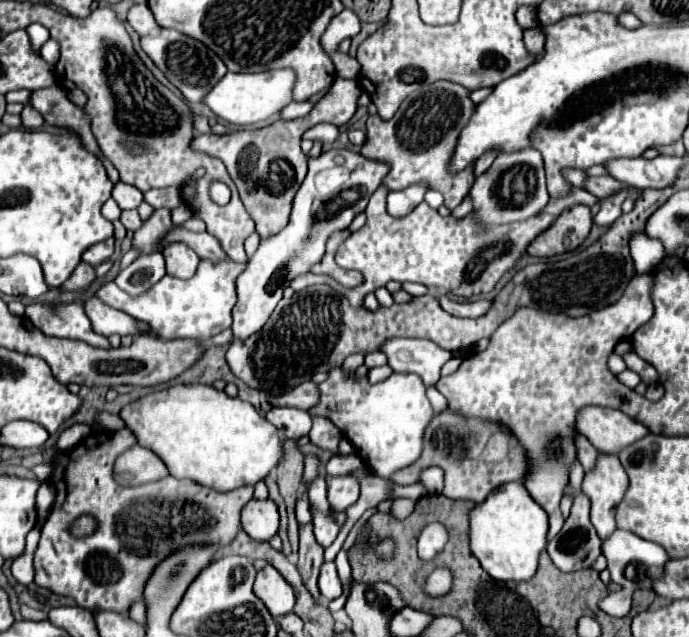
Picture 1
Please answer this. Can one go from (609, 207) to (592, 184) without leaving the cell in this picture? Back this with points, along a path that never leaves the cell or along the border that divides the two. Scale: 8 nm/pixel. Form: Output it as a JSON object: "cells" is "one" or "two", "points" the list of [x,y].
{"cells":"two","points":[[600,199],[609,196],[614,196],[616,193],[619,193],[622,190],[630,190],[633,188]]}

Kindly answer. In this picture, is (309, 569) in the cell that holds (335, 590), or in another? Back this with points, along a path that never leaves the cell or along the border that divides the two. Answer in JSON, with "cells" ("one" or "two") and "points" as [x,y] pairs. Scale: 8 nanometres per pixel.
{"cells":"two","points":[[322,599],[320,597],[318,587],[318,577],[320,574],[321,566],[324,564],[324,562]]}

